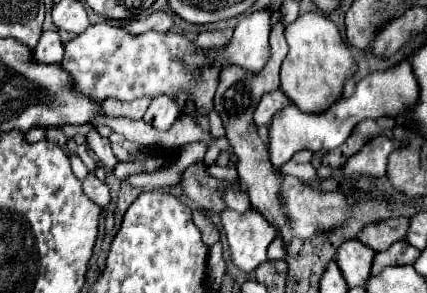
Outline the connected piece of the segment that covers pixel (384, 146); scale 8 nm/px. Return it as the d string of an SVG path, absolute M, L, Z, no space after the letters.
M387 136L371 138L357 154L353 154L347 164L343 178L353 178L357 174L367 176L383 176L387 170L387 158L393 150L393 142Z

